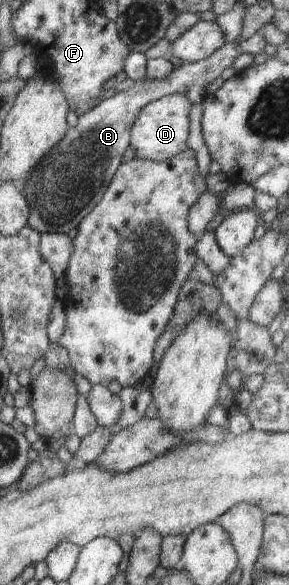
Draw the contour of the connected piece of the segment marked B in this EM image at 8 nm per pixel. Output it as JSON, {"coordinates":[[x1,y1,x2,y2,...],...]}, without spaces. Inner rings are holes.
{"coordinates":[[227,40,213,55,195,63,183,63,165,79,139,79,134,85,103,99,91,111,79,115,77,125,68,128,63,139,33,167,29,179,20,184,29,206,27,226,42,233,67,234,103,199,109,183,119,169,121,156,130,147,130,133,143,107,167,94,187,95,193,105,203,105,210,82,233,65,239,55,235,40]]}

